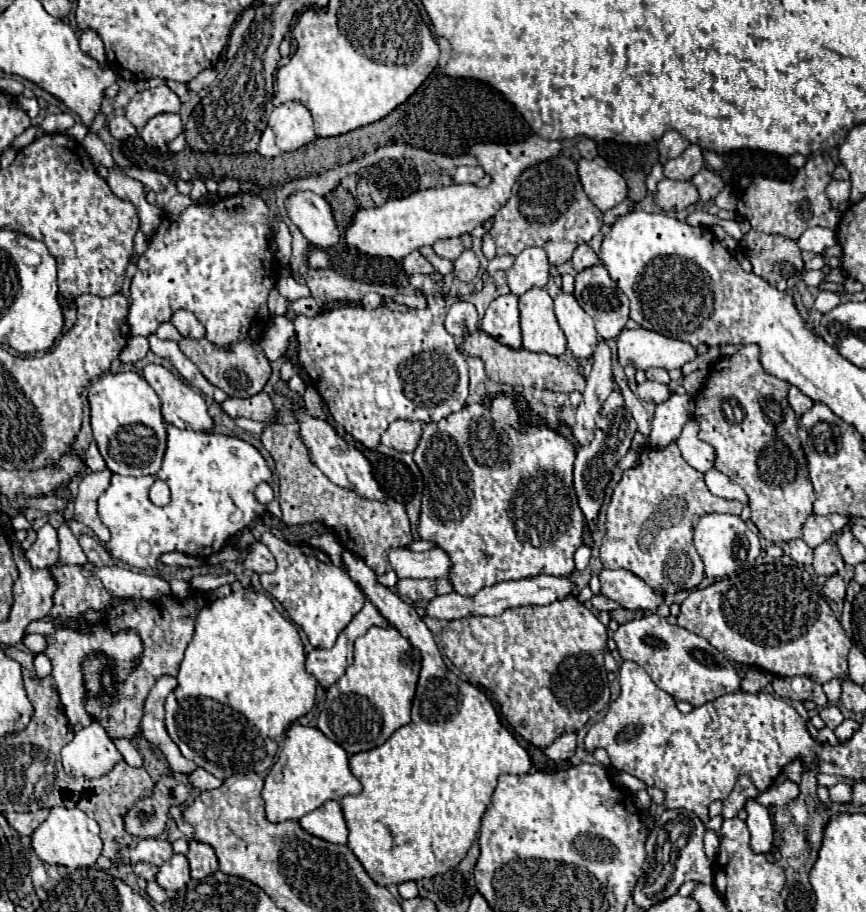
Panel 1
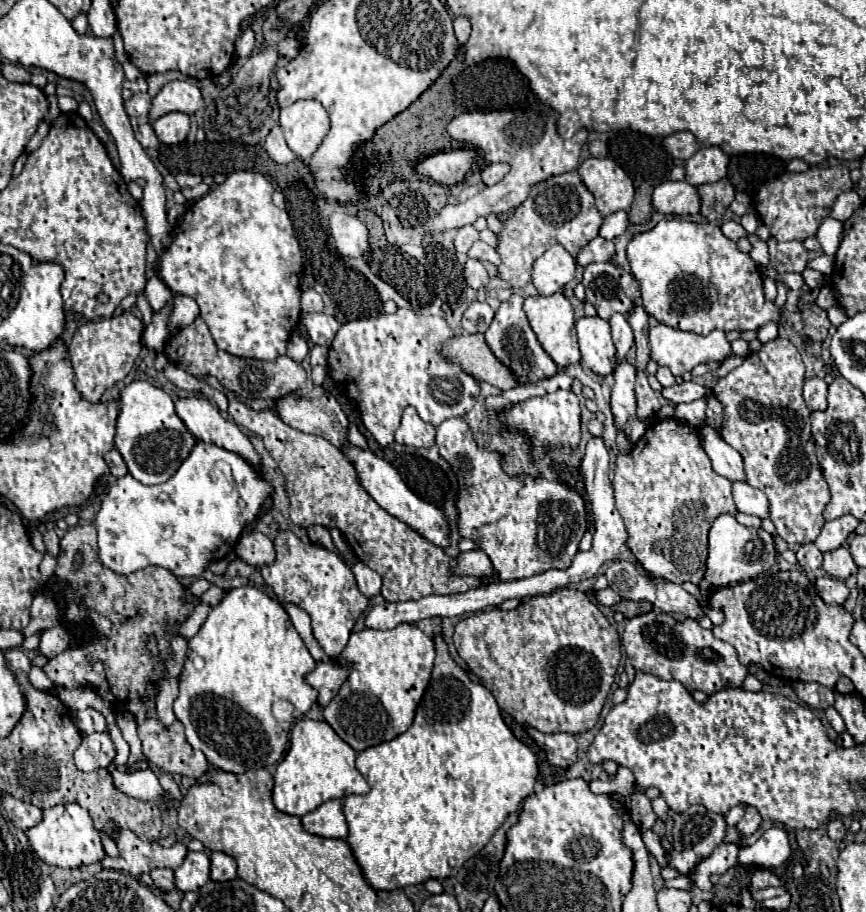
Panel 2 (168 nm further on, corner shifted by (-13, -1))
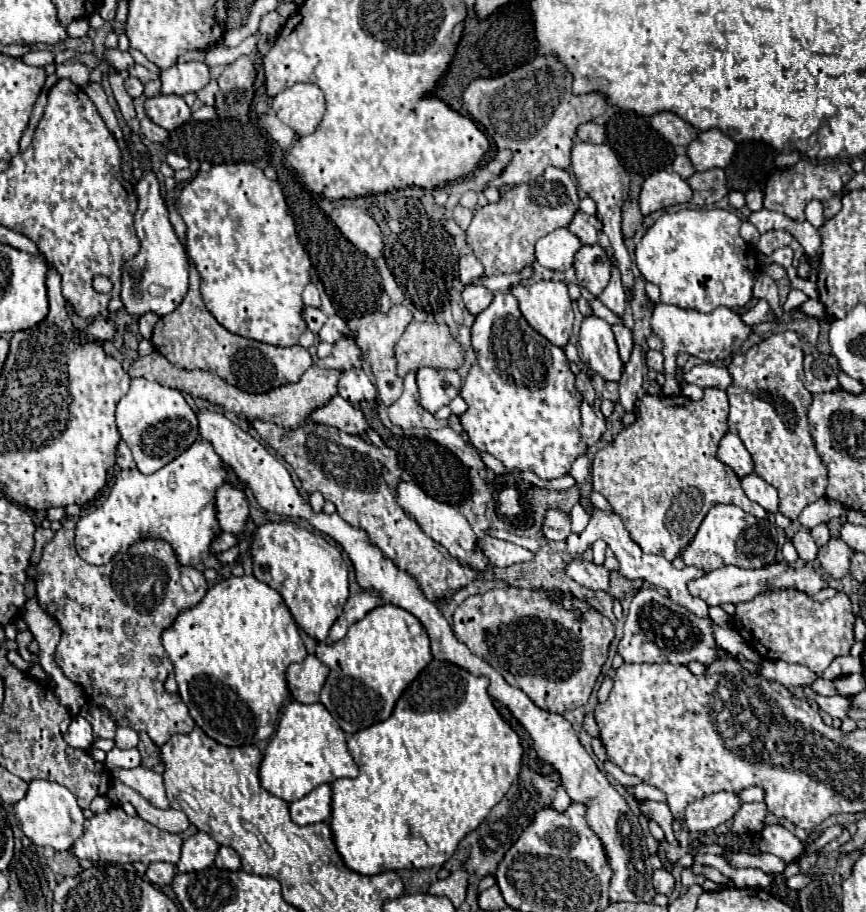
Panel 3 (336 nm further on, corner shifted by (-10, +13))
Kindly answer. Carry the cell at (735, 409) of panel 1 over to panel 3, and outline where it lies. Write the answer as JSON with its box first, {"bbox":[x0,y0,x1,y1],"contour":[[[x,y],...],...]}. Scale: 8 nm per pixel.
{"bbox":[729,332,827,520],"contour":[[[781,332],[763,344],[739,352],[729,364],[733,384],[729,394],[729,432],[737,434],[755,462],[755,472],[779,492],[779,512],[797,520],[801,510],[825,496],[827,468],[815,452],[807,424],[807,410],[813,400],[803,382],[803,350],[795,332]]]}

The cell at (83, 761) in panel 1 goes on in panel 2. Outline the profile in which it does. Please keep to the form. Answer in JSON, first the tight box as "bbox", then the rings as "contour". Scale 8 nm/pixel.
{"bbox":[74,732,116,772],"contour":[[[96,732],[84,736],[82,744],[74,752],[74,762],[82,772],[94,772],[98,768],[108,768],[116,756],[116,746],[108,732]]]}

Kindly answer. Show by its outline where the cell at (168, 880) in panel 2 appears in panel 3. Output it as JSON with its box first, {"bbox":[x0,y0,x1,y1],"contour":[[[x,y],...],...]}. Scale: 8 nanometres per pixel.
{"bbox":[147,862,175,886],"contour":[[[153,862],[147,868],[147,878],[153,884],[157,884],[157,886],[171,884],[173,876],[175,876],[175,866],[173,864],[167,864],[167,862]]]}

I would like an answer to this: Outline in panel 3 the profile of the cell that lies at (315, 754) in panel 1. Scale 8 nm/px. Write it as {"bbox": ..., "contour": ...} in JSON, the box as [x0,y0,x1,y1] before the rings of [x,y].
{"bbox":[259,702,357,802],"contour":[[[291,702],[285,706],[277,732],[265,748],[259,768],[259,780],[267,792],[283,798],[285,802],[293,802],[309,794],[319,784],[331,784],[337,778],[355,778],[357,774],[357,764],[347,752],[345,732],[341,732],[341,726],[321,702]]]}

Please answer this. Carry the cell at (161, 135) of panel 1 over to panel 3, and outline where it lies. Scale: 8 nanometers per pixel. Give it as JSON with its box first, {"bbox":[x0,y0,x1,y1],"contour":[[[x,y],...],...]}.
{"bbox":[145,96,191,130],"contour":[[[153,96],[147,98],[145,102],[145,114],[161,128],[165,130],[175,130],[179,126],[183,126],[189,116],[191,116],[191,108],[185,104],[185,100],[181,96]]]}

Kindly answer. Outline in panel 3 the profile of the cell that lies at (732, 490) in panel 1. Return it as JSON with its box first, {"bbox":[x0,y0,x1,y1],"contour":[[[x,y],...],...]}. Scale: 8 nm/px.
{"bbox":[741,474,779,514],"contour":[[[749,474],[749,476],[745,476],[745,478],[741,480],[741,484],[743,484],[743,490],[745,490],[745,494],[747,494],[749,500],[757,502],[757,504],[763,506],[767,512],[773,512],[773,514],[777,512],[777,504],[779,504],[777,490],[775,490],[771,484],[767,484],[761,476]]]}

